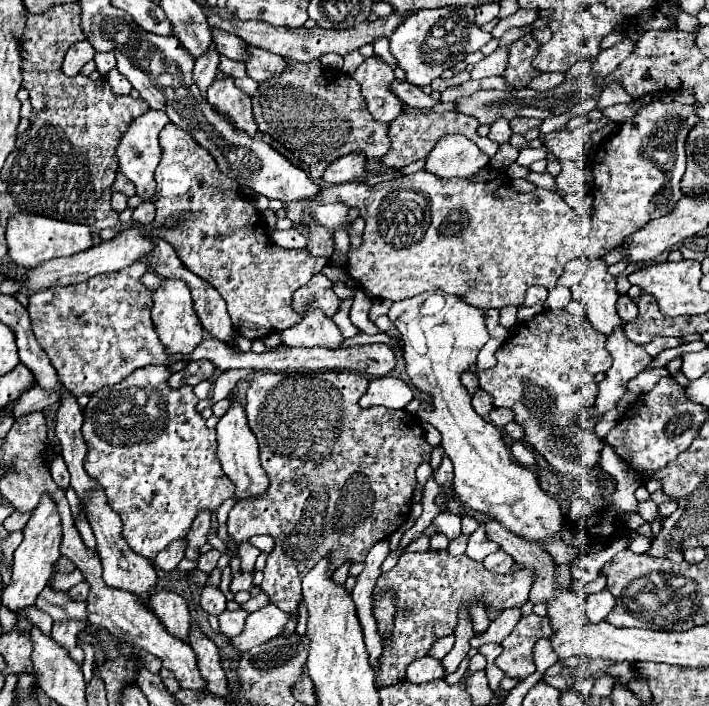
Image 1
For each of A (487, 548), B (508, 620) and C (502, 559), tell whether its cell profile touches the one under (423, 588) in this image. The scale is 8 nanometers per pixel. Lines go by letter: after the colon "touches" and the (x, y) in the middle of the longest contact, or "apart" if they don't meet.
A: touches (472, 558)
B: touches (510, 607)
C: touches (496, 572)

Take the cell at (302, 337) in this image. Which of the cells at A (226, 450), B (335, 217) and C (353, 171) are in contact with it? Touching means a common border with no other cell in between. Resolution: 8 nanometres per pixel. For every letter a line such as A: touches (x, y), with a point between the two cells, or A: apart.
A: apart
B: apart
C: apart

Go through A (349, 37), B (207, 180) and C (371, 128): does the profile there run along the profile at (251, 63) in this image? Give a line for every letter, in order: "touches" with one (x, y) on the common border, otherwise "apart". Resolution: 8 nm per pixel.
A: touches (266, 50)
B: apart
C: touches (275, 75)

